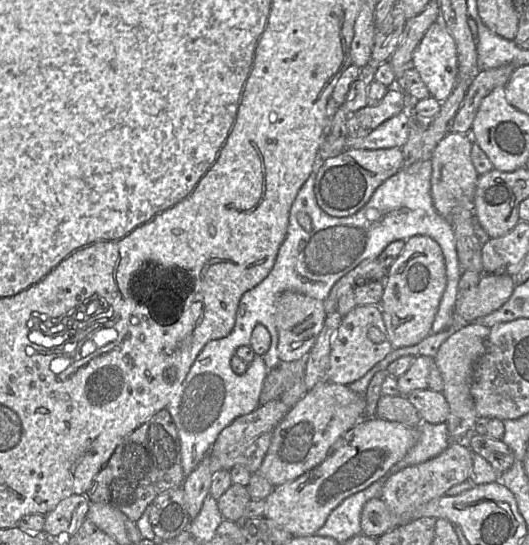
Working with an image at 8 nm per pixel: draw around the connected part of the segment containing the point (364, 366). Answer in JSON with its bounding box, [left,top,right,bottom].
[327,306,393,385]

